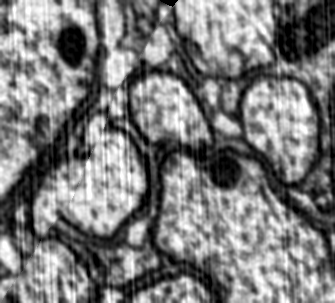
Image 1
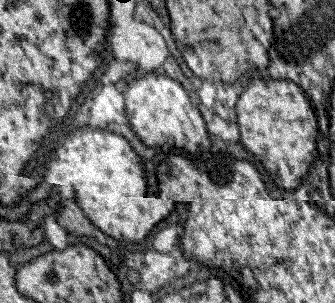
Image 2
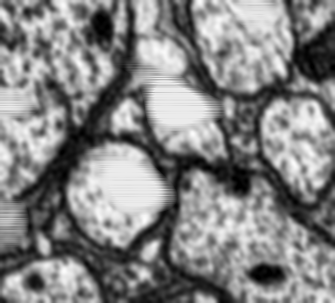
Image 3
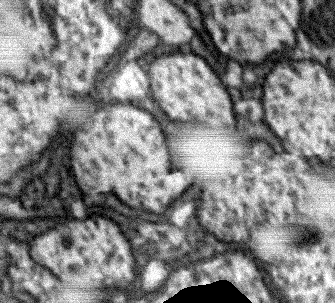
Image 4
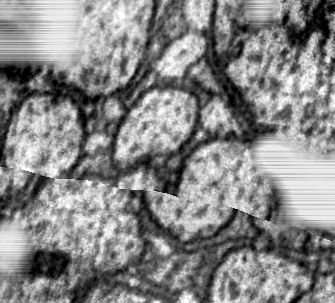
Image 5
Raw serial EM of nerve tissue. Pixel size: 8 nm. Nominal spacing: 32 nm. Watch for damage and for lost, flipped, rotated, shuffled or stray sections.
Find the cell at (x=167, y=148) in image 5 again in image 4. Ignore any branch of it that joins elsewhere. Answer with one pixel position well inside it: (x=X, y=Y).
(x=184, y=85)

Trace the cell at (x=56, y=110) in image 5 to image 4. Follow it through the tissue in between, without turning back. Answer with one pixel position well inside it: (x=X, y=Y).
(x=302, y=105)

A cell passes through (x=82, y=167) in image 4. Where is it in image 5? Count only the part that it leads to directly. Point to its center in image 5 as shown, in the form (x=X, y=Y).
(x=224, y=191)

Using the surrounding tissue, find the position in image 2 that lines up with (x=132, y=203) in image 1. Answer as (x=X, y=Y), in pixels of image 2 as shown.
(x=160, y=207)

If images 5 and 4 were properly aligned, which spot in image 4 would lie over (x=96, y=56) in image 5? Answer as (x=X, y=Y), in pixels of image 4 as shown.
(x=251, y=23)

